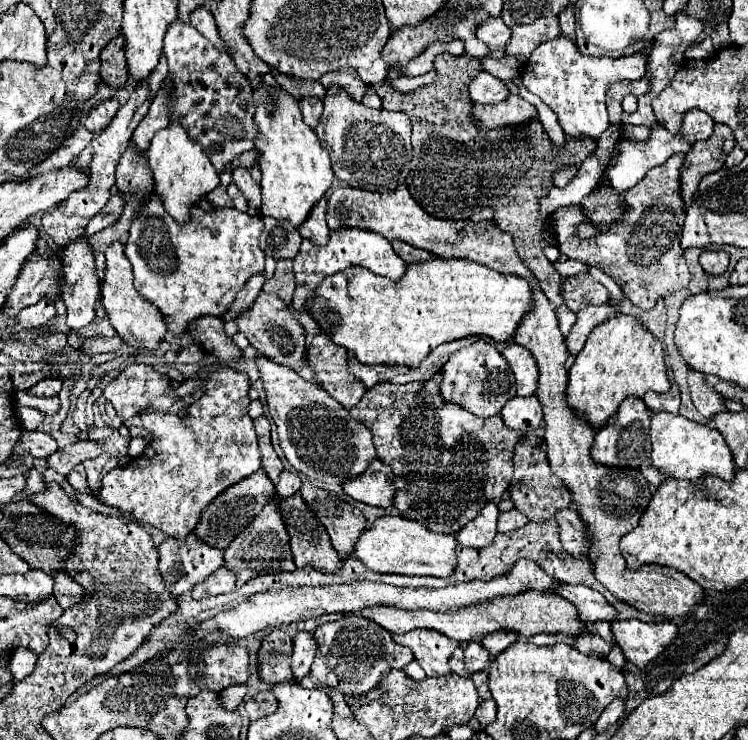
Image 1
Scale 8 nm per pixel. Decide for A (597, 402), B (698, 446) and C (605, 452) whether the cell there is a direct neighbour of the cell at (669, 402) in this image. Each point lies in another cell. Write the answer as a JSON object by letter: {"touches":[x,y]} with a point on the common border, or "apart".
{"A":{"touches":[656,391]},"B":{"touches":[664,411]},"C":{"touches":[646,406]}}

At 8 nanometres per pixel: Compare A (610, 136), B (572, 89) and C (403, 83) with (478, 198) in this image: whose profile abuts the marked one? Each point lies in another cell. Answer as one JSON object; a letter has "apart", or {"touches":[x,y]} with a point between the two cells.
{"A":{"touches":[538,204]},"B":{"touches":[581,136]},"C":{"touches":[413,89]}}

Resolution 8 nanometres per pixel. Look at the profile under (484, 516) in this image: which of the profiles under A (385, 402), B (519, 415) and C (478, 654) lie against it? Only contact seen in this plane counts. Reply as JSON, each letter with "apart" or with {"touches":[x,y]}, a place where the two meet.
{"A":{"touches":[476,516]},"B":"apart","C":"apart"}

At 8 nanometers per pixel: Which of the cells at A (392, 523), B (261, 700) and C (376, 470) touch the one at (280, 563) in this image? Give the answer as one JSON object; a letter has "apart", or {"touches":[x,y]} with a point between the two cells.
{"A":"apart","B":"apart","C":"apart"}

